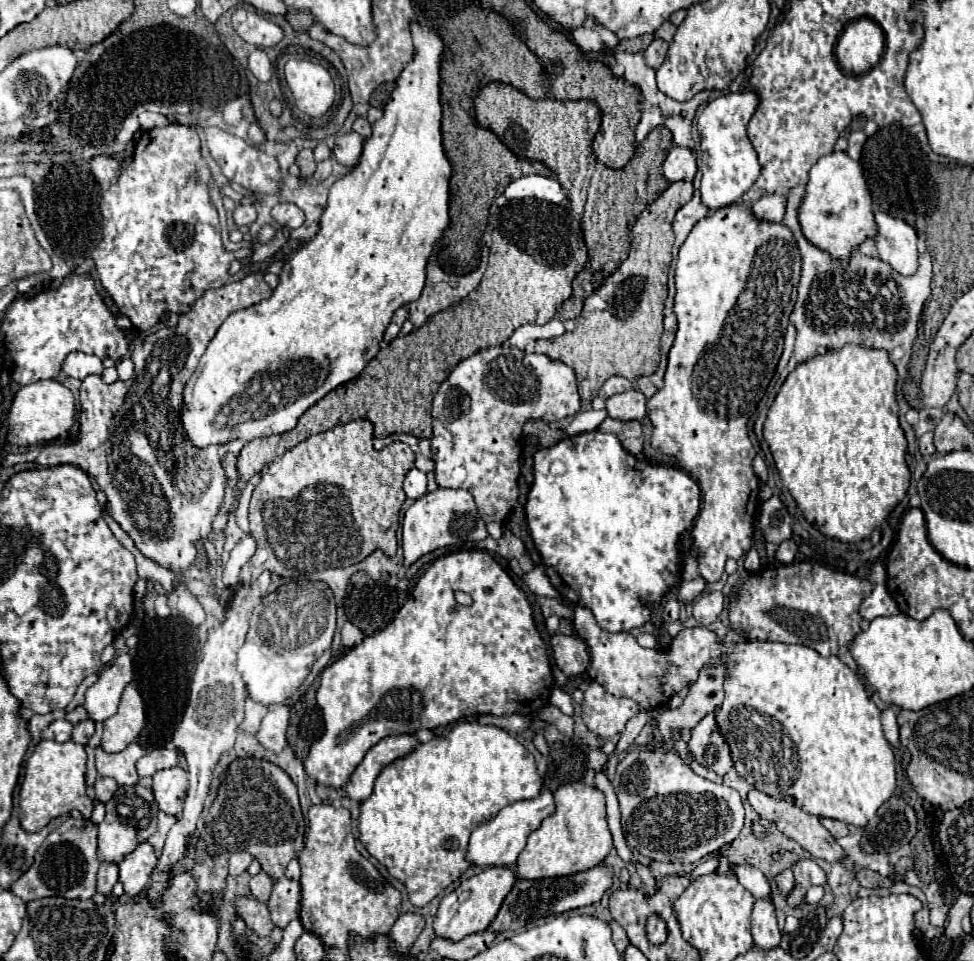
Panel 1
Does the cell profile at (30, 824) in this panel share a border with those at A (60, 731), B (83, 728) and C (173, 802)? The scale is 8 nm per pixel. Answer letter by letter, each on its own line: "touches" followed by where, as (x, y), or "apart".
A: touches (56, 740)
B: touches (77, 742)
C: apart

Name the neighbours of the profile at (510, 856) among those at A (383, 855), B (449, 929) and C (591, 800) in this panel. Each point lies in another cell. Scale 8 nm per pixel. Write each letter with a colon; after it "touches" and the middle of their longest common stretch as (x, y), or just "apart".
A: touches (493, 818)
B: touches (497, 866)
C: touches (537, 828)

